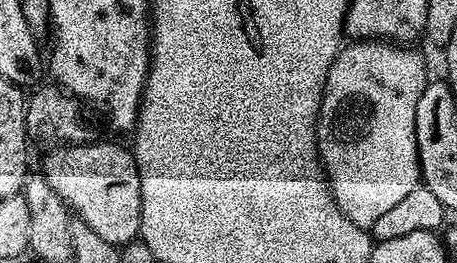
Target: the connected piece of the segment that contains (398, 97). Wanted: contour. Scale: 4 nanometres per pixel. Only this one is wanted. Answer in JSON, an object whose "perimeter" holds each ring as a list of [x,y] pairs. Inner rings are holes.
{"perimeter":[[[353,40],[342,45],[337,51],[335,60],[327,72],[325,90],[321,94],[321,113],[317,115],[317,150],[321,154],[321,164],[325,172],[325,177],[329,184],[329,191],[339,204],[339,208],[352,220],[354,224],[362,228],[371,228],[383,212],[388,212],[407,192],[416,190],[421,182],[421,165],[417,159],[417,137],[415,136],[415,108],[419,108],[419,96],[423,96],[427,85],[425,78],[425,62],[413,50],[408,50],[408,45],[393,44],[388,46],[385,40]]]}

